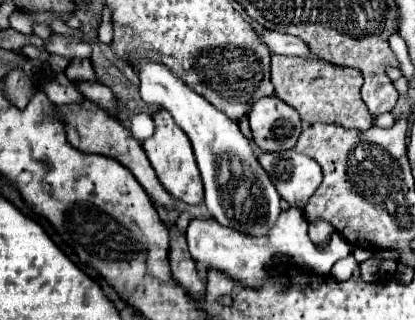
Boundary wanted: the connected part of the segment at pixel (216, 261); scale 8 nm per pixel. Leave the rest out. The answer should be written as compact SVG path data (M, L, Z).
M290 207L282 211L274 227L268 231L268 235L262 235L262 237L250 237L248 233L222 227L214 219L192 219L186 229L186 239L188 239L190 255L194 257L196 265L200 265L202 269L218 269L250 287L258 287L262 285L262 281L266 281L268 263L274 253L286 253L298 267L305 271L316 273L316 275L328 275L332 265L338 259L354 251L354 245L350 245L340 233L334 233L330 237L328 247L314 245L306 233L304 211L298 207Z

